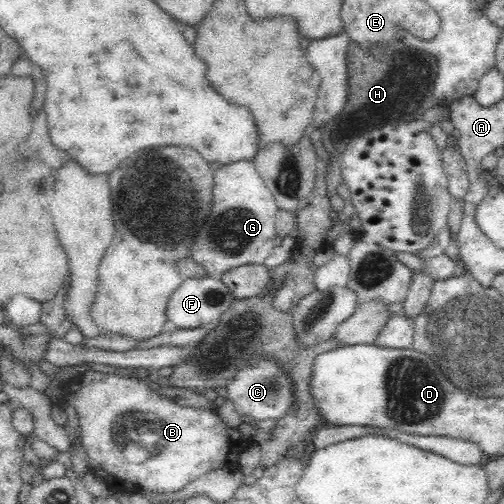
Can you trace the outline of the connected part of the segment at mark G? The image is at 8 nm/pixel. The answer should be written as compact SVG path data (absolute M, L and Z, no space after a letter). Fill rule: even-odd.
M240 160L216 169L212 192L212 212L198 236L194 238L194 246L190 248L188 257L213 276L246 264L263 264L275 247L276 216L279 208L254 163Z

